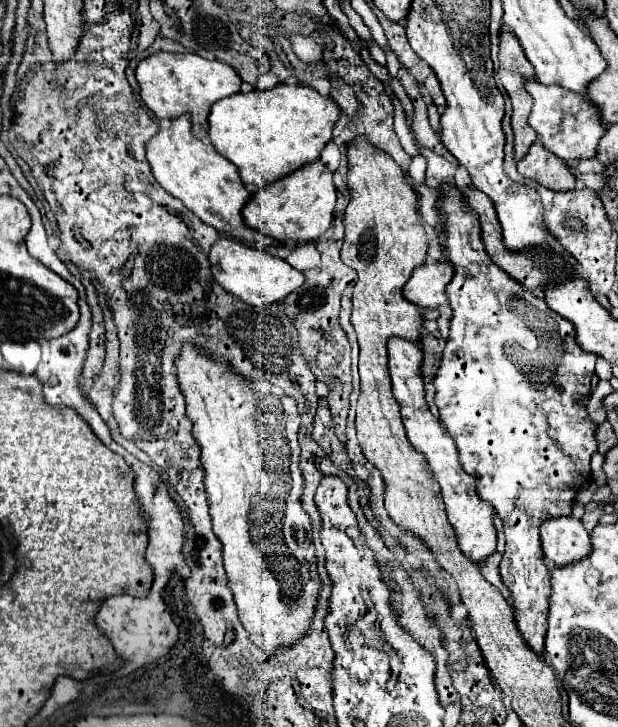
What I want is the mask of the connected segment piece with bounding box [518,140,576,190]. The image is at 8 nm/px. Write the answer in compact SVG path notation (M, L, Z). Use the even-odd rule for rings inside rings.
M536 140L530 152L518 162L518 172L548 190L574 190L576 184L576 176L566 162L548 152L540 140Z

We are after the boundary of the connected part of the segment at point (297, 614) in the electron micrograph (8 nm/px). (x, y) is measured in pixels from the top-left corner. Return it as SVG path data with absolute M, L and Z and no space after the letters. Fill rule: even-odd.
M184 344L180 356L178 356L178 382L180 382L180 390L186 398L186 414L188 418L194 422L194 438L198 440L202 454L200 460L204 464L206 470L206 494L208 494L208 502L210 502L210 516L212 516L212 526L214 526L214 534L218 536L218 540L222 542L222 554L224 554L224 570L228 574L228 586L236 598L236 606L238 606L238 616L244 624L244 628L250 632L252 640L266 652L276 650L278 646L286 646L286 644L294 644L298 638L302 638L306 634L306 630L310 630L310 620L314 614L314 606L316 606L316 598L320 592L320 578L316 572L316 550L310 538L310 518L304 512L302 504L300 504L300 496L302 496L302 488L304 488L304 480L302 480L302 472L298 468L298 456L300 456L300 448L298 448L298 428L300 428L300 414L296 408L296 402L286 396L282 390L274 388L272 392L260 392L258 388L254 388L250 382L246 382L242 376L234 374L228 370L226 364L216 364L210 358L206 358L206 354L202 350L194 350L192 344Z

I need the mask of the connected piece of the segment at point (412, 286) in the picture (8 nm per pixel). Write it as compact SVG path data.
M434 262L422 264L418 270L412 272L410 280L404 284L402 294L406 300L420 308L438 308L448 304L446 300L446 286L452 280L454 266L448 262Z

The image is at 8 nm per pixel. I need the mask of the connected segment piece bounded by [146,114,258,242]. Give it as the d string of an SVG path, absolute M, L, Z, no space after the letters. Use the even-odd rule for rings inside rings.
M180 114L172 120L170 128L158 130L154 138L146 144L146 158L152 168L156 182L174 198L182 200L182 204L192 210L204 224L214 226L218 232L242 238L256 240L256 230L244 224L242 206L248 200L248 192L240 182L236 166L222 158L214 150L212 144L198 140L190 128L190 114Z

